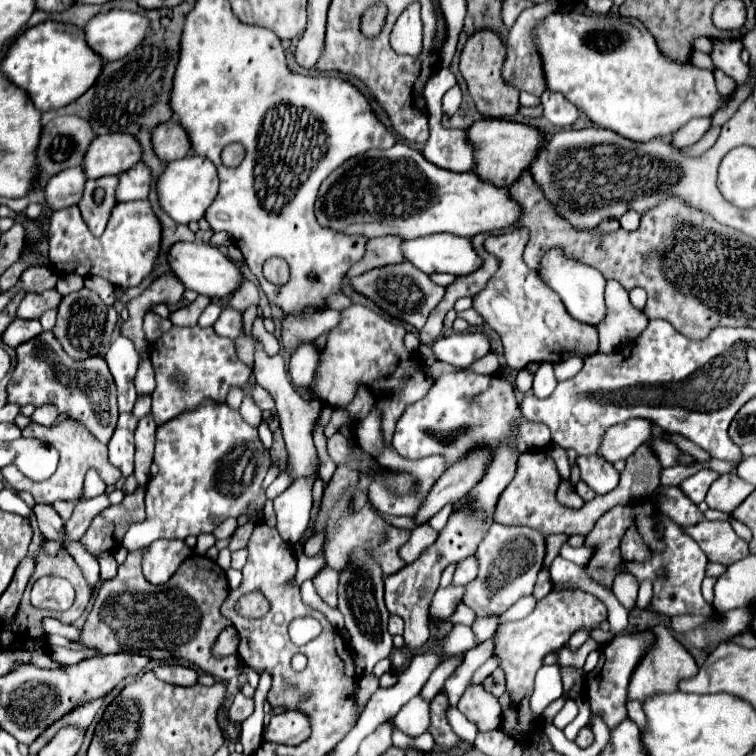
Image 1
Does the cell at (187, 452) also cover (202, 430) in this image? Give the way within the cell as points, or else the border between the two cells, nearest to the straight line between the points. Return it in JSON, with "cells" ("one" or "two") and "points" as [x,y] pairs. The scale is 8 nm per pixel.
{"cells":"one","points":[[191,456],[199,458],[206,439]]}

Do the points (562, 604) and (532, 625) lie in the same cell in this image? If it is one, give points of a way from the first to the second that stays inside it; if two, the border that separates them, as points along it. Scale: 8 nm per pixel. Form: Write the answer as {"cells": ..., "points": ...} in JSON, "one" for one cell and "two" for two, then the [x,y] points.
{"cells":"one","points":[[550,622]]}

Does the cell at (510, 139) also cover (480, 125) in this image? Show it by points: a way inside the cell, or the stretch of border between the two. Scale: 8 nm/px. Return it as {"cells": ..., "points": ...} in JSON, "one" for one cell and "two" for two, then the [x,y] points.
{"cells":"one","points":[[506,141]]}

